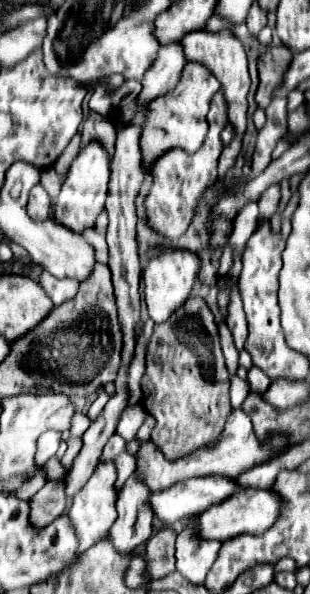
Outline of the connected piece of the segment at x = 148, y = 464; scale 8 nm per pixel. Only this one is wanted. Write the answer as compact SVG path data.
M242 408L232 410L232 414L228 416L228 422L226 422L226 428L220 436L224 436L224 438L220 438L220 442L200 448L200 450L194 450L192 454L186 454L184 458L178 458L174 462L166 460L162 456L162 452L158 448L154 448L152 442L144 442L140 448L140 456L138 456L138 470L144 474L144 482L148 484L150 490L164 490L176 482L182 482L182 480L188 480L194 476L208 476L208 474L238 476L258 464L272 460L276 454L286 452L290 448L290 436L286 432L282 432L282 434L274 432L272 436L266 436L266 442L262 442L252 428L252 420L248 418L248 414L244 414Z

